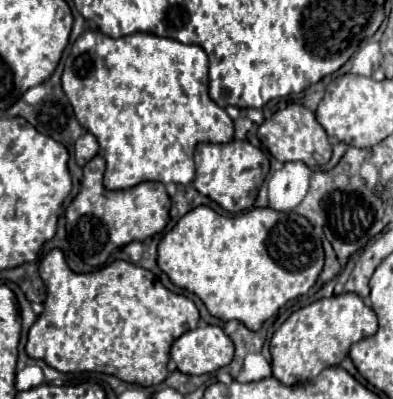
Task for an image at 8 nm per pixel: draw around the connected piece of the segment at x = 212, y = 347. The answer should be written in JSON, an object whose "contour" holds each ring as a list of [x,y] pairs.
{"contour":[[[200,325],[178,337],[170,359],[186,375],[214,373],[232,361],[234,345],[218,325]]]}

